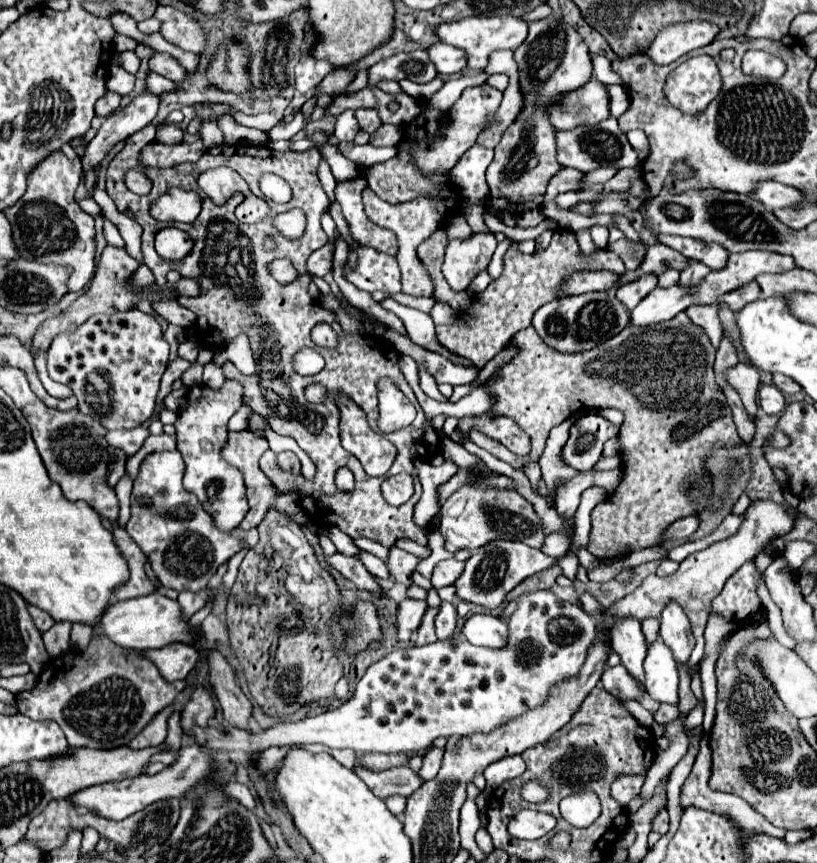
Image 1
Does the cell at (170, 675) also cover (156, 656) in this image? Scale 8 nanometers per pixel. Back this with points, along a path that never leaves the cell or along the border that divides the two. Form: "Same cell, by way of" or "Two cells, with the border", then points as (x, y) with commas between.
Same cell, by way of (169, 661)

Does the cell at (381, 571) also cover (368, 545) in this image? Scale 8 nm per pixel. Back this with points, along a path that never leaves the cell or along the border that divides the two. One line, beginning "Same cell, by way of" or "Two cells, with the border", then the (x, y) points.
Two cells, with the border (361, 553), (371, 553), (372, 555), (375, 555), (376, 557), (382, 559), (382, 561), (387, 562)

